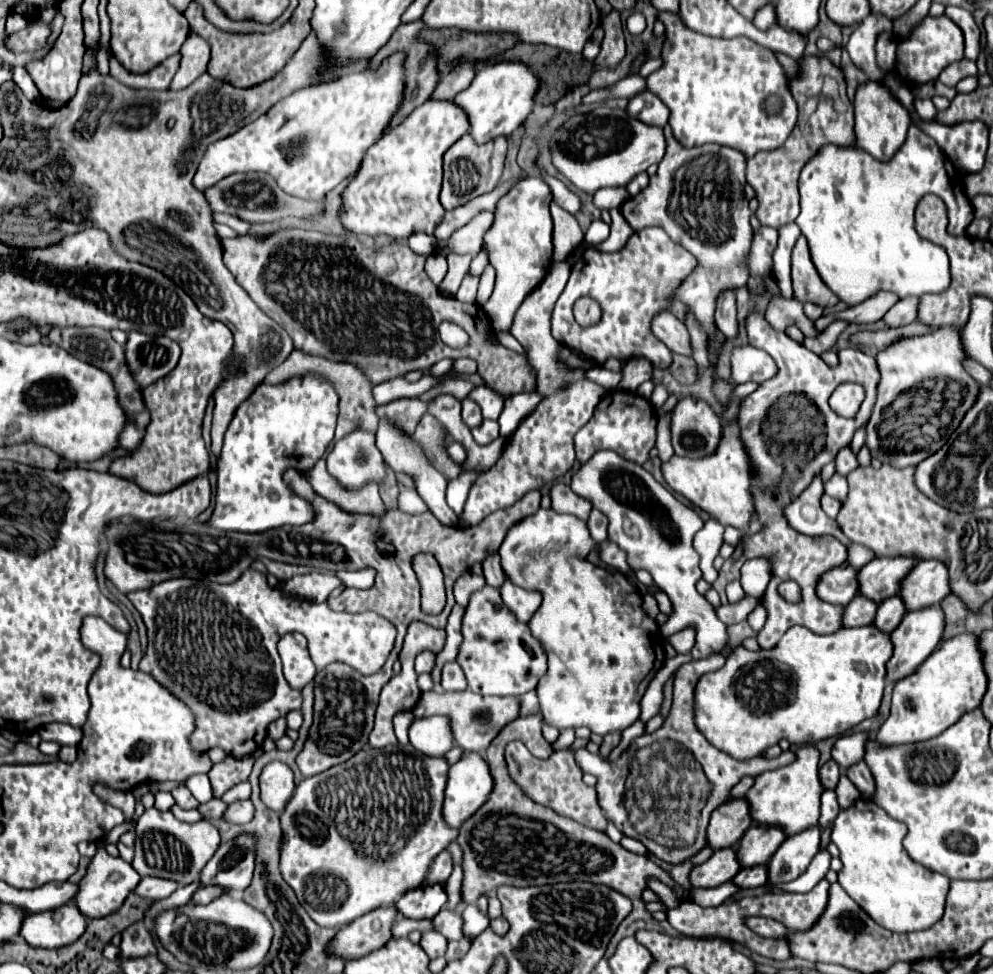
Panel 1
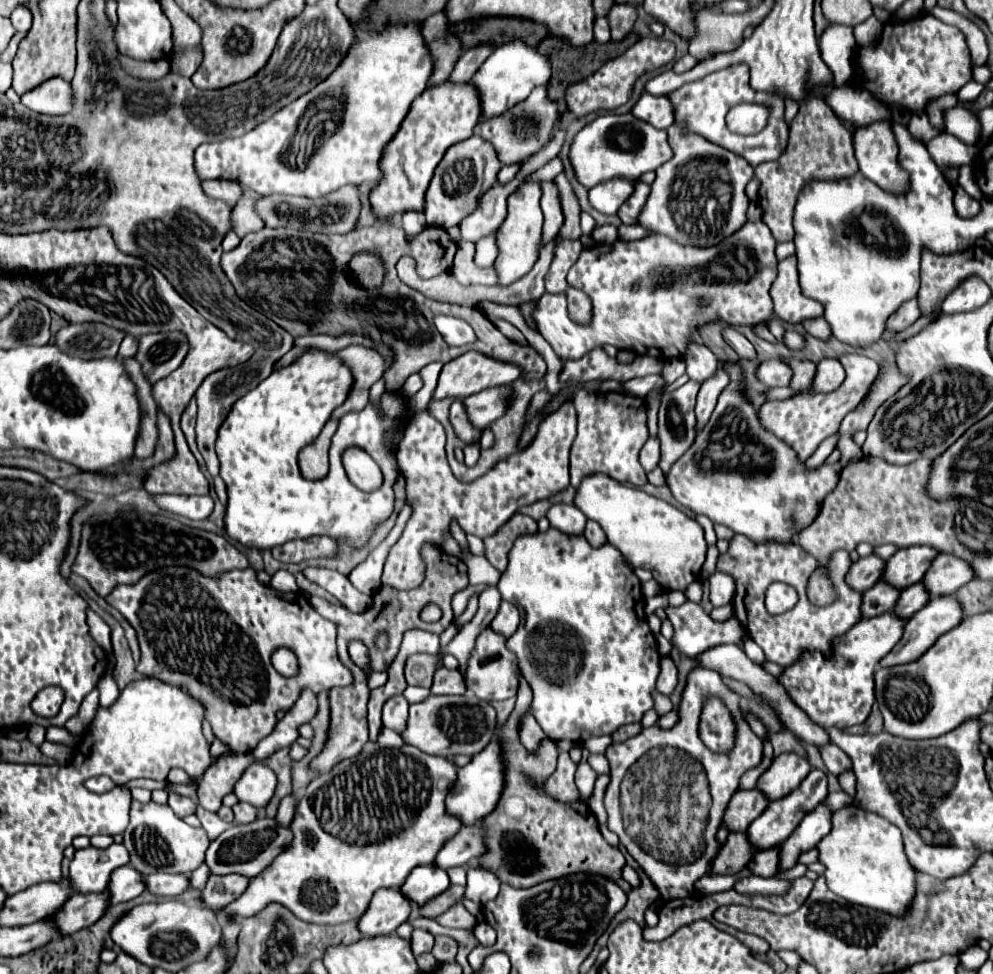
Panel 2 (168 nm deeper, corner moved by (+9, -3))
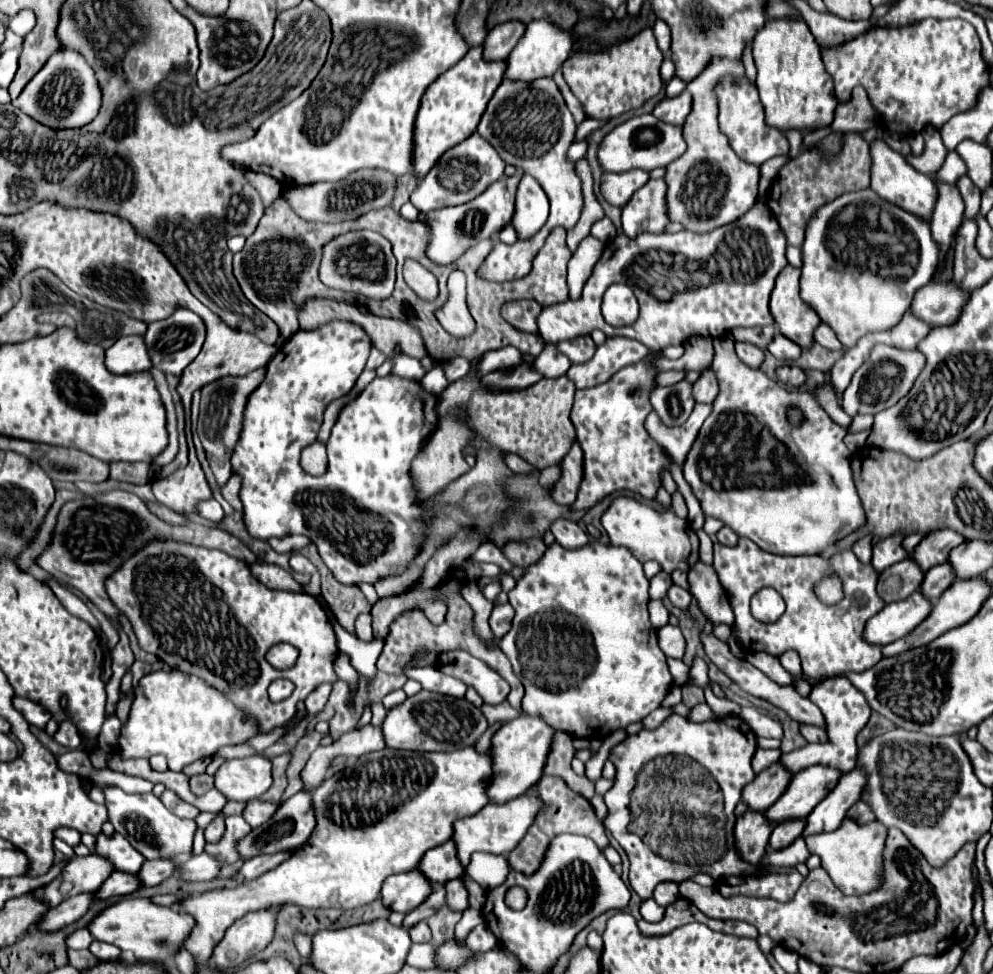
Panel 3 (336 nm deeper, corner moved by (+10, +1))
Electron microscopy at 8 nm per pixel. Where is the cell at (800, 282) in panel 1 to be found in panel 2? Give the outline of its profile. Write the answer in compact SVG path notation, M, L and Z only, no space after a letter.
M787 257L779 263L779 275L771 285L771 299L775 303L775 315L791 325L799 325L805 319L823 315L821 303L805 297L799 289L795 257Z

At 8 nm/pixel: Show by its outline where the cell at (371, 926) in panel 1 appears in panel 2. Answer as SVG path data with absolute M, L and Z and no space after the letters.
M379 889L361 917L359 929L365 937L389 935L409 919L411 909L413 905L401 897L401 889Z

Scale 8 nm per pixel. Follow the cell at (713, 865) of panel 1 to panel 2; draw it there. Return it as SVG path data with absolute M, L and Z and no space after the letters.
M729 833L725 845L713 861L711 871L719 875L737 875L753 859L755 847L747 839L747 833Z

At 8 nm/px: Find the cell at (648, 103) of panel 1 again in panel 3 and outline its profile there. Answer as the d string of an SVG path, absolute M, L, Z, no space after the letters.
M682 91L678 97L662 97L660 101L656 101L652 115L664 123L682 125L684 117L690 113L690 103L692 97L688 91Z

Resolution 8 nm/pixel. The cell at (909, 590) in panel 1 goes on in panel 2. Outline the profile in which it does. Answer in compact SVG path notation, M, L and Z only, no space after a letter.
M941 553L929 567L929 573L925 575L925 585L931 593L931 597L937 595L953 595L959 587L975 579L975 571L971 565L955 555Z

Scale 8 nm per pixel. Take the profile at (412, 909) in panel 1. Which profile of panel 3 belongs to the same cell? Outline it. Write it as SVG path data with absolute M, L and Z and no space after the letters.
M452 841L424 853L418 869L432 885L434 883L448 883L464 873L460 861L456 861L456 849L454 849Z

